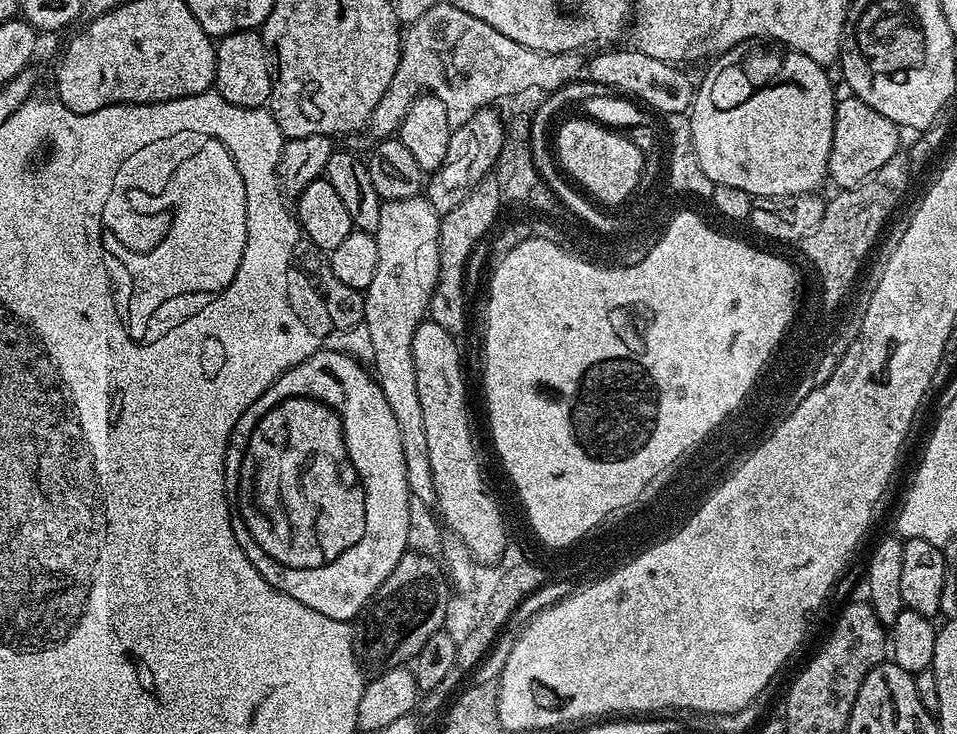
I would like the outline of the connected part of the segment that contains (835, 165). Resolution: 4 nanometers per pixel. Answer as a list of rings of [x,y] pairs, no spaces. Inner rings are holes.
[[[848,94],[837,99],[836,125],[834,126],[834,142],[830,146],[830,162],[828,163],[828,180],[836,183],[837,189],[853,188],[861,184],[874,170],[886,166],[890,158],[894,158],[901,151],[901,129],[897,128],[890,118],[878,114],[866,102],[857,96]]]

